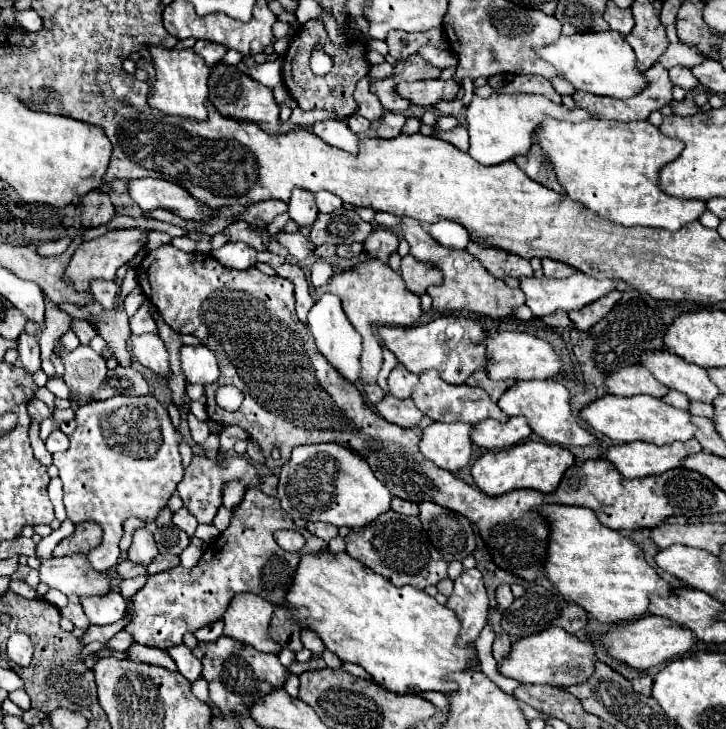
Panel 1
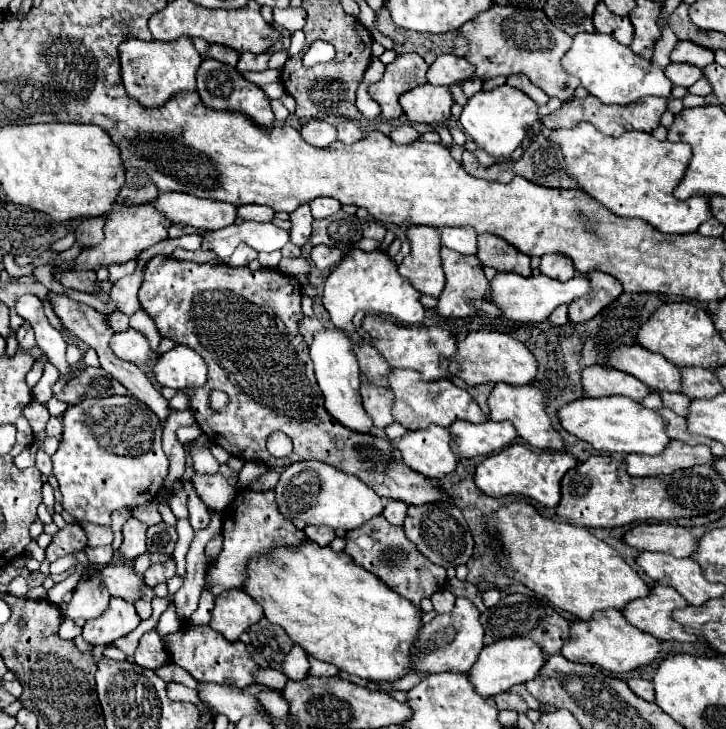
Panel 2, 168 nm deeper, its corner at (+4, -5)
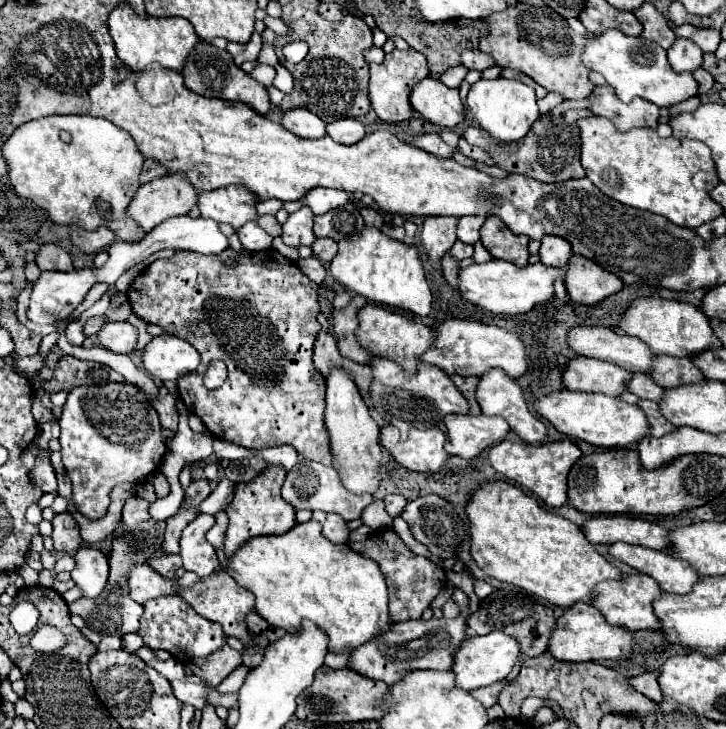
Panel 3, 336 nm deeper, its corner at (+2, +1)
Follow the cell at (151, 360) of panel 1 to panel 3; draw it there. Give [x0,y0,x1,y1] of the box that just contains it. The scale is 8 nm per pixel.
[98,321,138,353]

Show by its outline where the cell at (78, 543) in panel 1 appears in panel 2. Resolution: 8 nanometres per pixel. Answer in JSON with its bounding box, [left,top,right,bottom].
[46,525,88,561]

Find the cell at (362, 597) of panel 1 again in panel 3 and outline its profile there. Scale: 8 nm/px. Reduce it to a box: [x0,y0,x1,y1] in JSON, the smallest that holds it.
[224,519,390,653]

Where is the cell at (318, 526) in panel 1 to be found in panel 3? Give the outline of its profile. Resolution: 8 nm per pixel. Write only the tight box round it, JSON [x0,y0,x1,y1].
[312,511,348,543]

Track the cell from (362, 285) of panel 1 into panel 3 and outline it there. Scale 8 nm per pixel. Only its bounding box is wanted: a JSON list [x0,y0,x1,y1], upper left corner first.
[330,225,432,315]

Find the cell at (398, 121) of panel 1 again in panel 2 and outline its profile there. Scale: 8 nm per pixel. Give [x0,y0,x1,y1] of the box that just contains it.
[388,125,418,145]

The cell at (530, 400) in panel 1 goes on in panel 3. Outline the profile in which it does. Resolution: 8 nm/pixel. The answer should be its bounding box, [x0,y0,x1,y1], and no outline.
[476,369,546,443]

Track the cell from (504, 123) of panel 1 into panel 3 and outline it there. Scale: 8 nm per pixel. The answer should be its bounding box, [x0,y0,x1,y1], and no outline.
[466,77,540,141]

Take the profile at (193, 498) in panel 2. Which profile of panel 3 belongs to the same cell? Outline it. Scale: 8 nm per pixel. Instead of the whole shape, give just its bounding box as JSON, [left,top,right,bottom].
[180,515,220,579]

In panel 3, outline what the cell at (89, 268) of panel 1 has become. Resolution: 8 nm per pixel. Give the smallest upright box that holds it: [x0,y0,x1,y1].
[128,173,198,233]

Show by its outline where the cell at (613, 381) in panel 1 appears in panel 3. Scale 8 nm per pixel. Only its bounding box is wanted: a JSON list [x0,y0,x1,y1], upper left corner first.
[562,357,632,395]

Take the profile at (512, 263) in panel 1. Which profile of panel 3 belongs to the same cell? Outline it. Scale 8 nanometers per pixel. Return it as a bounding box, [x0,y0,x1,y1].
[480,215,528,267]

